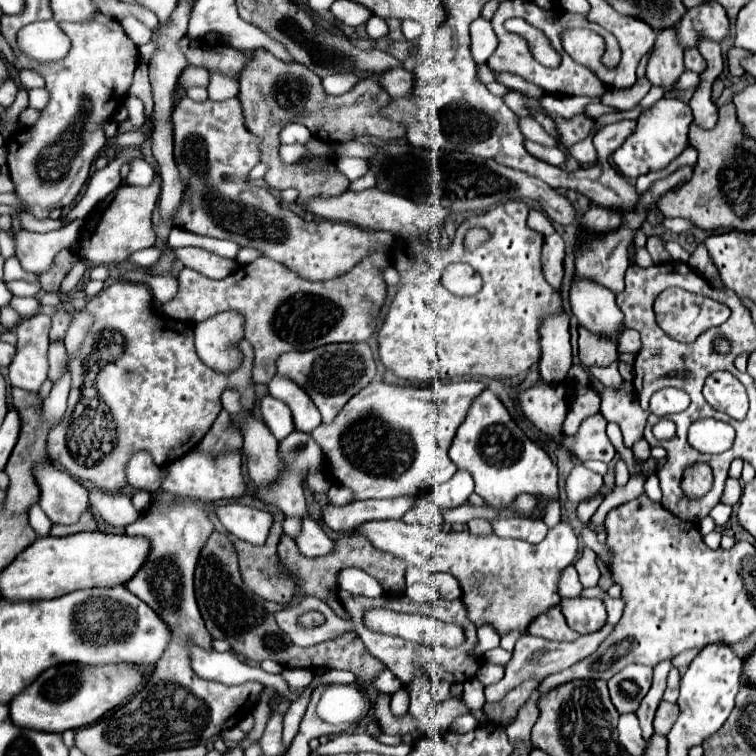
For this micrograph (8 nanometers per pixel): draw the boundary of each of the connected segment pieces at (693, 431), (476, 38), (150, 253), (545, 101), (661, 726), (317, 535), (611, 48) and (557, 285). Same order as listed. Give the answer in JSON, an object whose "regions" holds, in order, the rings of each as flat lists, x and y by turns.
{"regions":[[[697,420,689,427,689,442,701,452,723,452,733,444,735,430,721,420]],[[477,18,471,24,471,54,475,58,477,64,485,64,489,60,489,56,495,52,499,40,497,34,491,26,491,22]],[[159,248,139,250,139,252,135,252,135,254,127,260,127,264,133,264,133,266,137,266,137,268,149,268,161,254,163,254,163,250,159,250]],[[547,94,543,98,539,98,541,106,545,106,545,110,553,116,561,116,561,118,571,118,573,114,579,114,585,110,587,104,593,102,601,102,601,98,575,98,575,96,559,96,559,94]],[[663,700,661,706,657,708,655,720,653,720,653,730,655,730,655,734,661,734,661,736,669,734,669,730,671,730,673,724,675,724,675,720,677,720,677,704,669,704,669,702]],[[311,518,303,522,303,530,297,538,297,546,299,546,301,554,305,554,305,556,325,556,335,548,333,540]],[[601,28,599,34,601,34,601,36,605,38,605,42,607,42,607,52,605,52,605,56,603,56,603,62,613,68,613,66,617,66,617,62,619,62,619,58,621,58,619,42,617,42,617,38,615,38,611,32,607,32,605,28]],[[555,232,549,238,545,238,543,244,543,272,549,286,557,292,561,292,563,258,565,258,565,244,562,237]]]}

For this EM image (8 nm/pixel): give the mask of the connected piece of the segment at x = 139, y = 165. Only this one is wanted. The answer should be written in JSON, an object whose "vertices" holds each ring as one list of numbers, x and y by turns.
{"vertices":[[133,160,131,164,131,172,125,178,127,184,137,184,137,186,149,186,149,182,153,182,155,178,155,170,153,166,149,166,145,160]]}

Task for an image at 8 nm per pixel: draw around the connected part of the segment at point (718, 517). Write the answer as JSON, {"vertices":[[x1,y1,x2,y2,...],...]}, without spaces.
{"vertices":[[717,504,717,506,709,512,709,516,715,520,715,526,725,526,727,520,729,520,729,516,731,516,731,508,725,506,725,504]]}

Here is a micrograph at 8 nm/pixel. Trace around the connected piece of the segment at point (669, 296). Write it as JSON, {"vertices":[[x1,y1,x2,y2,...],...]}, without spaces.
{"vertices":[[681,288,663,290,659,294,659,298,655,300,653,310,655,310,655,320,661,326,661,330,665,330,665,334,669,334,671,338,675,338,679,342,693,342,699,334,703,334,711,326,721,326,731,314,725,304,721,304,713,298,707,298,707,296,691,294]]}

